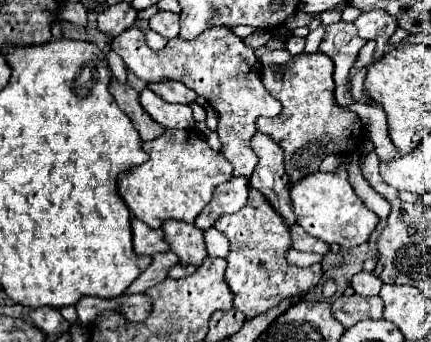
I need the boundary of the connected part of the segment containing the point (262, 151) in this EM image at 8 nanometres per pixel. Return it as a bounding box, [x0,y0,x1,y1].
[250,132,296,226]

